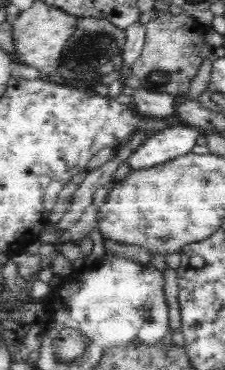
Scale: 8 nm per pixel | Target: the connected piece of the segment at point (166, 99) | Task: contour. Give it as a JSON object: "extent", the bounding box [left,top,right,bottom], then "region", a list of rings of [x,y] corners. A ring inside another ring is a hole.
{"extent":[132,87,176,117],"region":[[[139,87],[132,96],[132,108],[143,116],[169,117],[175,112],[176,101],[174,95]]]}

